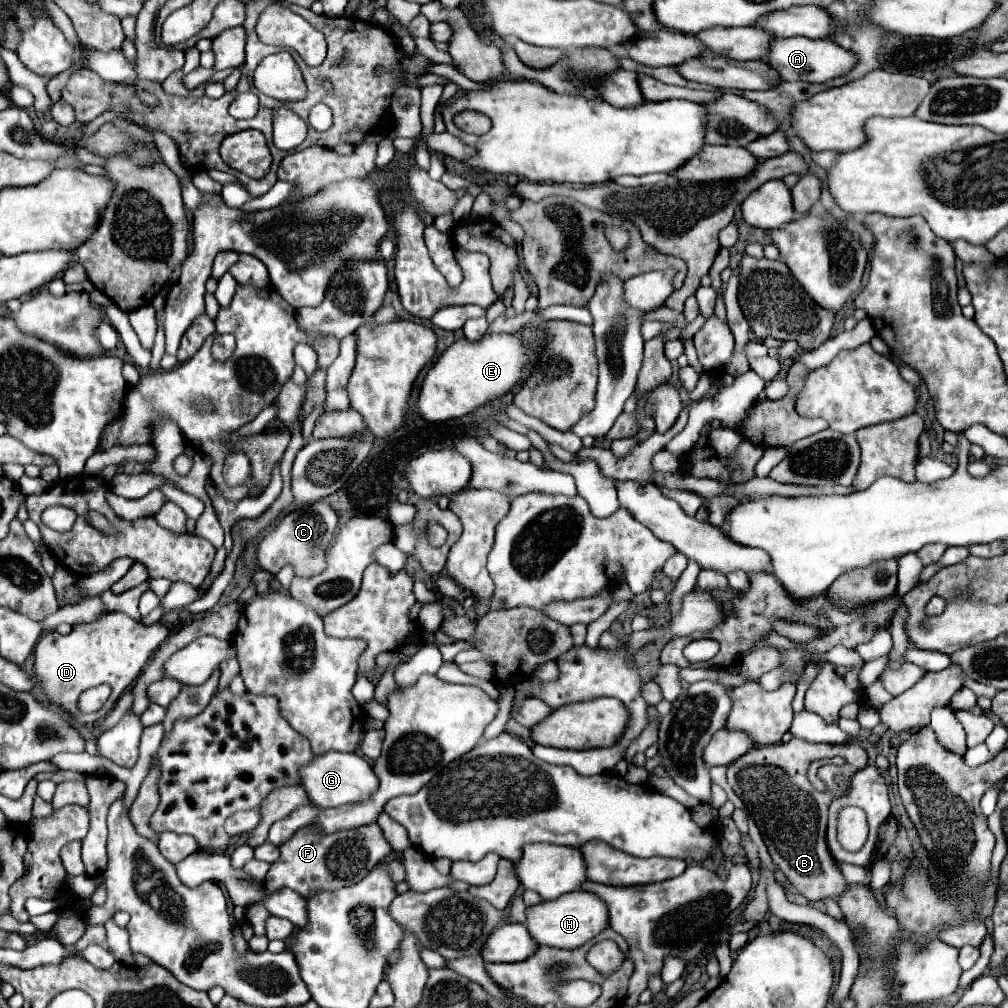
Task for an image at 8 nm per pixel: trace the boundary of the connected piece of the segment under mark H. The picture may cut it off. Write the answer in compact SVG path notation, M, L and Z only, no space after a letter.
M576 890L568 892L558 900L552 902L540 902L532 908L528 908L528 930L536 942L542 946L556 946L556 948L580 948L588 940L596 938L600 932L610 928L608 924L608 906L606 902L588 890Z

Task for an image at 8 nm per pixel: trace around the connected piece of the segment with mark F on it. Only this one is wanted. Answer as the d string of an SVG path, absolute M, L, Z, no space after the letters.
M376 822L360 826L358 830L340 830L336 834L320 834L312 828L300 828L280 846L280 860L270 866L264 888L268 892L290 888L304 898L312 898L316 892L334 892L344 886L358 884L390 852L392 848L384 840Z

